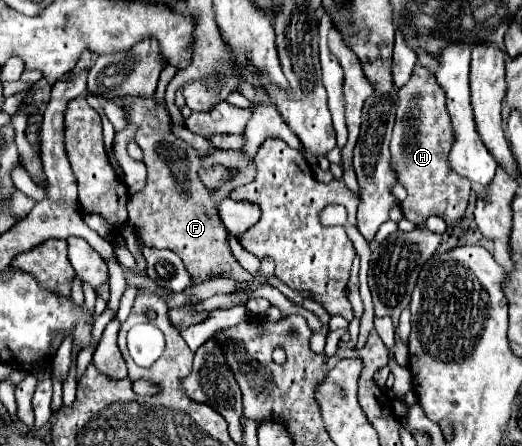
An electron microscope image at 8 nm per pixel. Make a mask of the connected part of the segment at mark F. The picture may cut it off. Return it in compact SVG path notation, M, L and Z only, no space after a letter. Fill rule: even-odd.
M127 98L127 102L123 102L123 108L129 112L129 122L137 124L137 128L139 128L135 134L135 142L143 150L145 166L147 166L147 186L141 192L137 192L135 196L131 196L131 200L127 202L129 222L135 226L143 244L153 246L153 248L169 248L175 254L179 254L179 258L185 264L185 270L191 276L191 286L201 284L203 280L207 280L207 276L231 278L239 284L241 290L247 292L249 298L261 296L261 298L269 300L273 306L277 306L281 310L281 318L299 314L307 320L307 324L313 332L319 332L321 320L313 312L309 312L301 306L295 306L277 288L257 282L231 254L229 232L219 216L219 202L223 198L229 198L229 194L235 188L245 186L247 182L254 180L256 167L253 160L247 158L245 154L241 154L239 150L223 150L215 147L211 147L208 154L201 158L195 148L177 140L169 132L169 114L163 104L159 106L155 102L155 98L143 98L143 100ZM209 164L223 164L223 166L231 166L233 169L231 180L225 182L215 192L207 190L197 176L197 170L201 166L209 166Z

